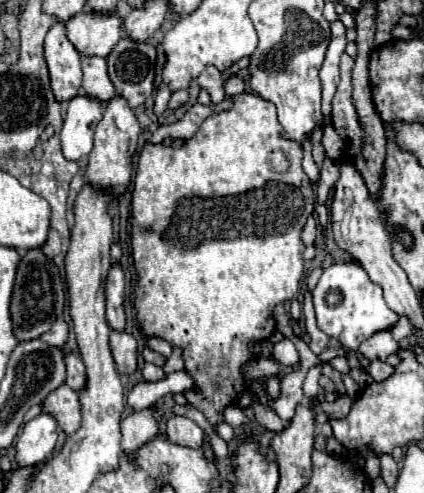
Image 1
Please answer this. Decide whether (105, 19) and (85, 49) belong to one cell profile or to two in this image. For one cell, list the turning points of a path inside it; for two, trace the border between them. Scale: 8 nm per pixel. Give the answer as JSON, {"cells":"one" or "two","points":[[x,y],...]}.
{"cells":"one","points":[[87,50]]}

